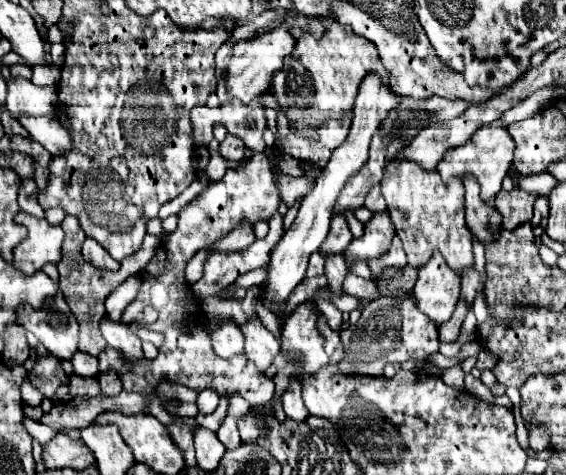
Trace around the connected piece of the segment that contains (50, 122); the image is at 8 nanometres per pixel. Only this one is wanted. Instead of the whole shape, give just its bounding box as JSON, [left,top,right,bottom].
[16,116,70,154]

